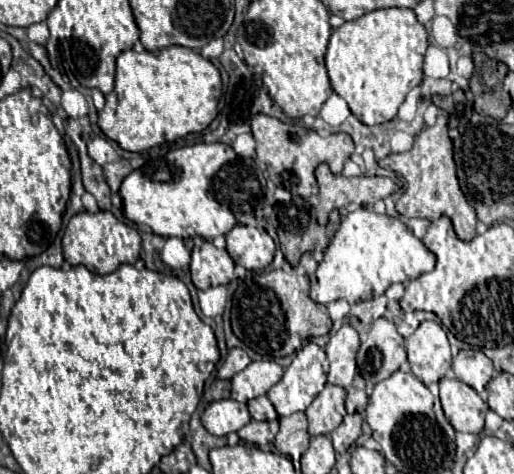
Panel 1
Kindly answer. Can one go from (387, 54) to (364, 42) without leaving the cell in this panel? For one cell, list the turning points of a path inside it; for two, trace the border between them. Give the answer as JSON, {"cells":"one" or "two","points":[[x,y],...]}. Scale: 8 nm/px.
{"cells":"one","points":[[376,42]]}

